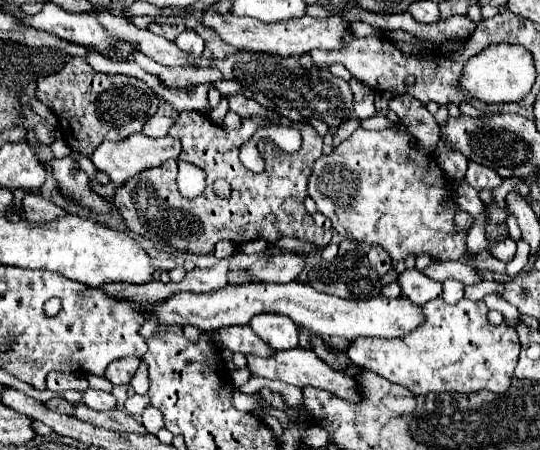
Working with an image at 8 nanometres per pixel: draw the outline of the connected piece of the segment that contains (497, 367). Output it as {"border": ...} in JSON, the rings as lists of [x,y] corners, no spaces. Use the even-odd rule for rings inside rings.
{"border":[[[433,299],[423,307],[423,323],[403,337],[357,337],[347,345],[347,357],[417,395],[427,393],[475,393],[481,389],[505,393],[511,385],[513,369],[519,357],[519,341],[515,329],[491,325],[487,321],[487,305],[483,301],[461,299],[459,305],[449,305],[443,299]]]}

